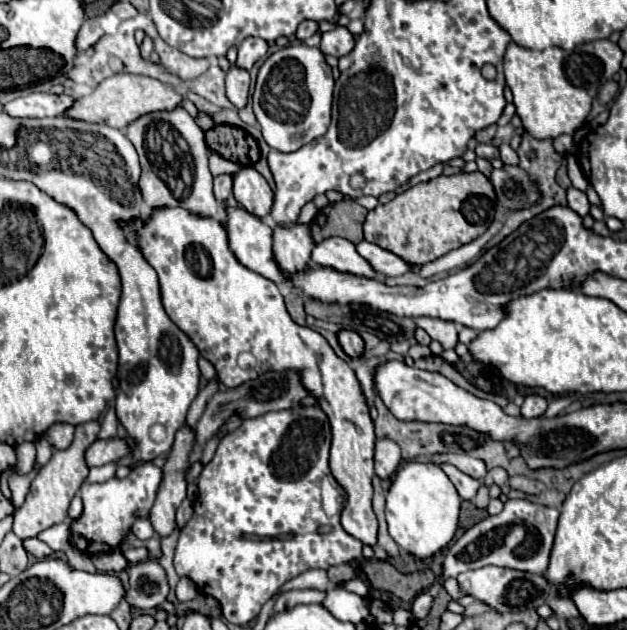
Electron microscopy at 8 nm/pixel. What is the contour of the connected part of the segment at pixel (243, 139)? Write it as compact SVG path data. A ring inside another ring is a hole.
M217 125L217 129L213 127L205 133L205 143L211 151L241 167L253 167L259 161L259 145L239 127Z

